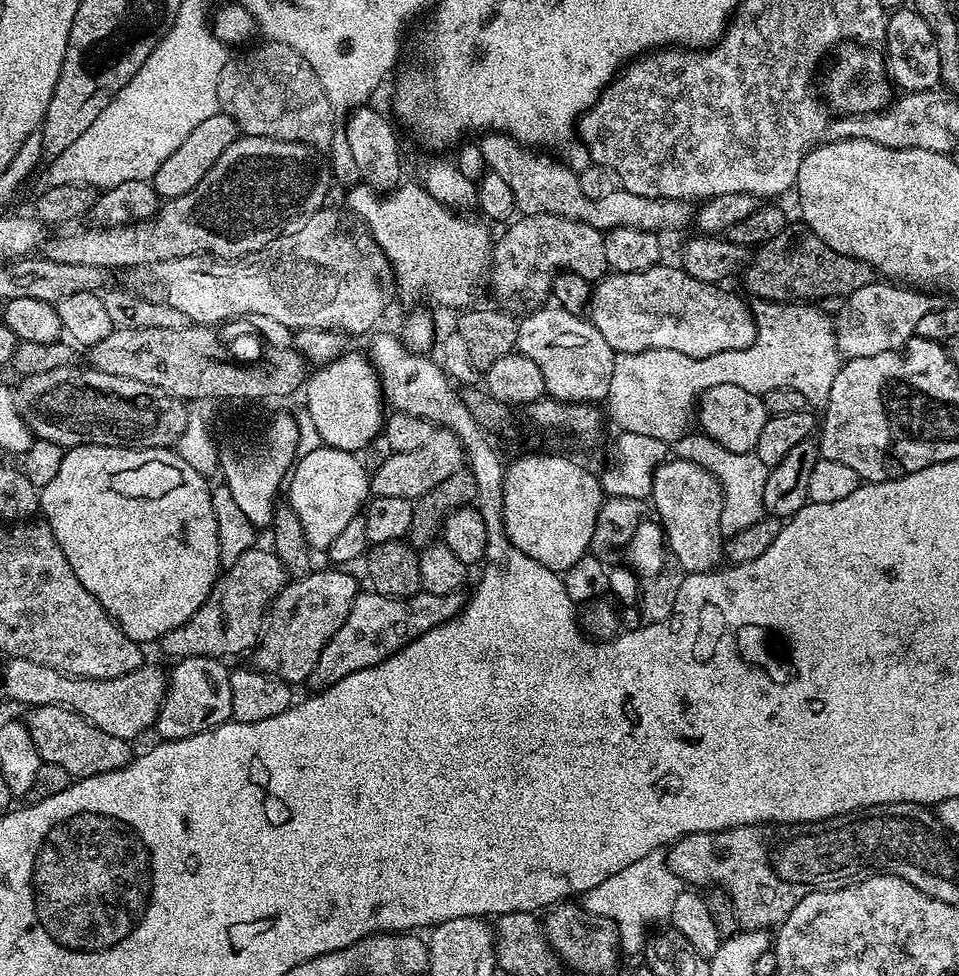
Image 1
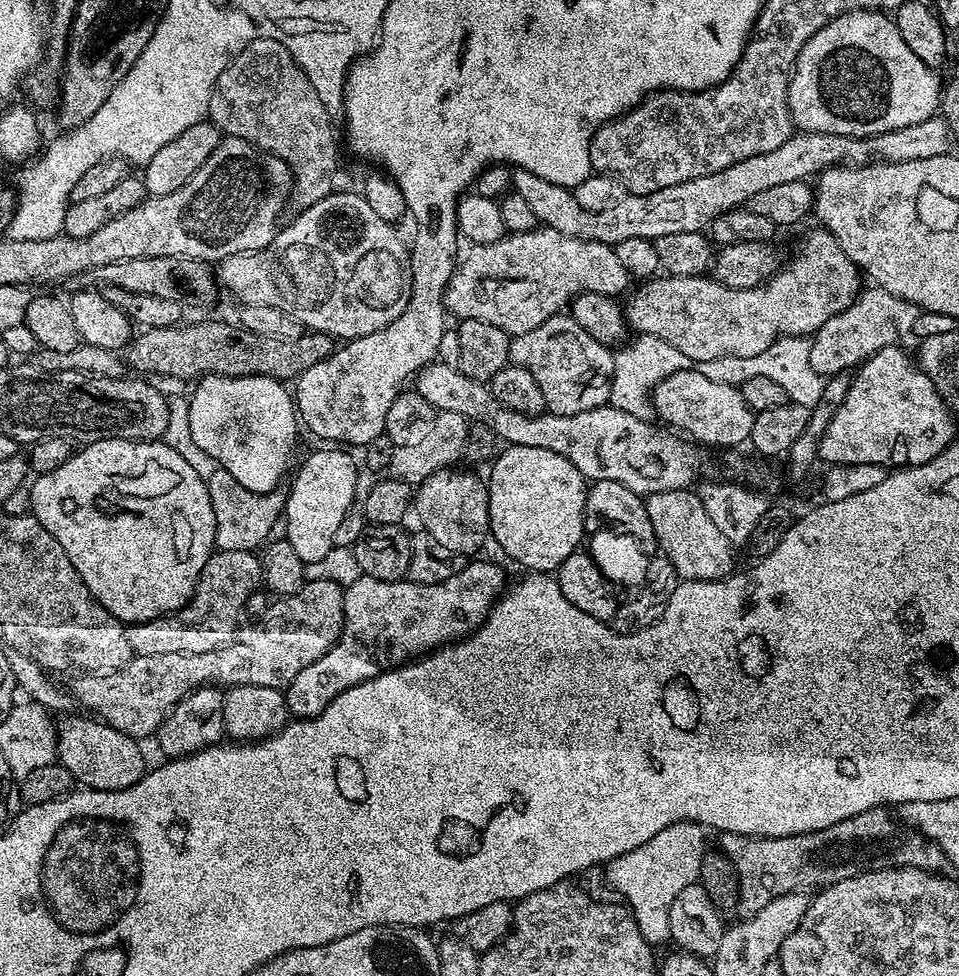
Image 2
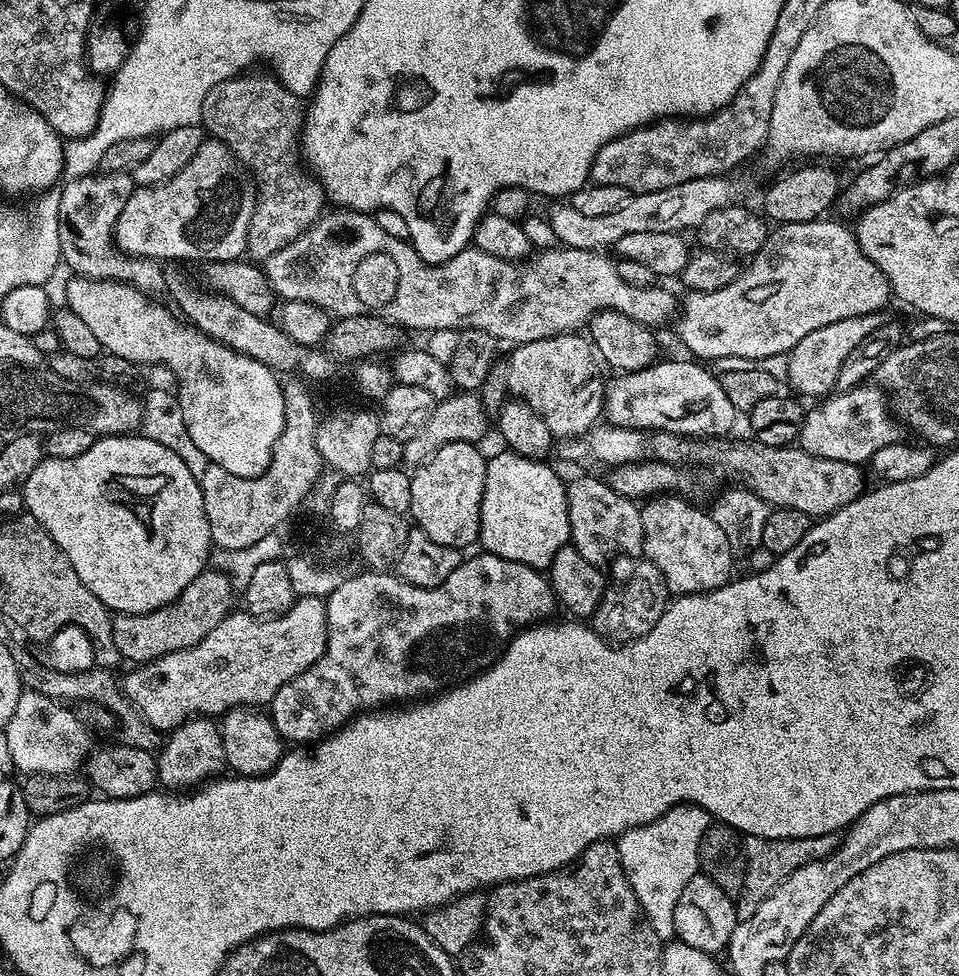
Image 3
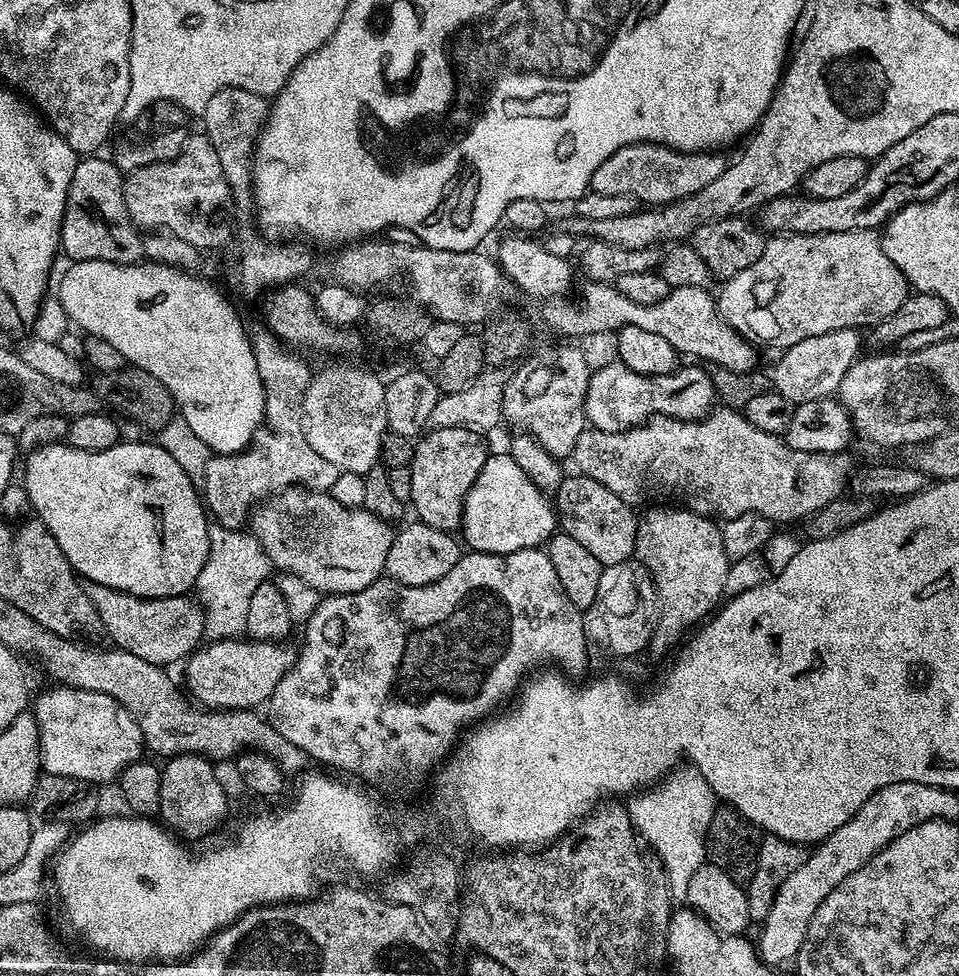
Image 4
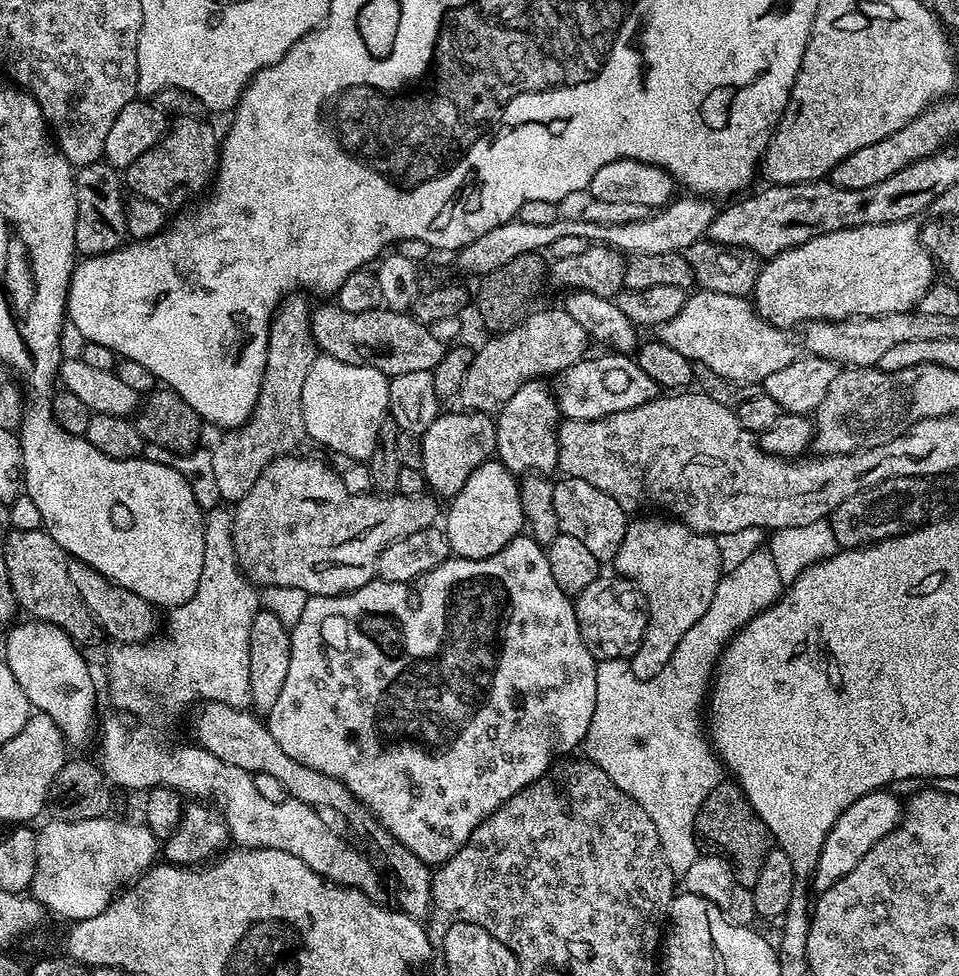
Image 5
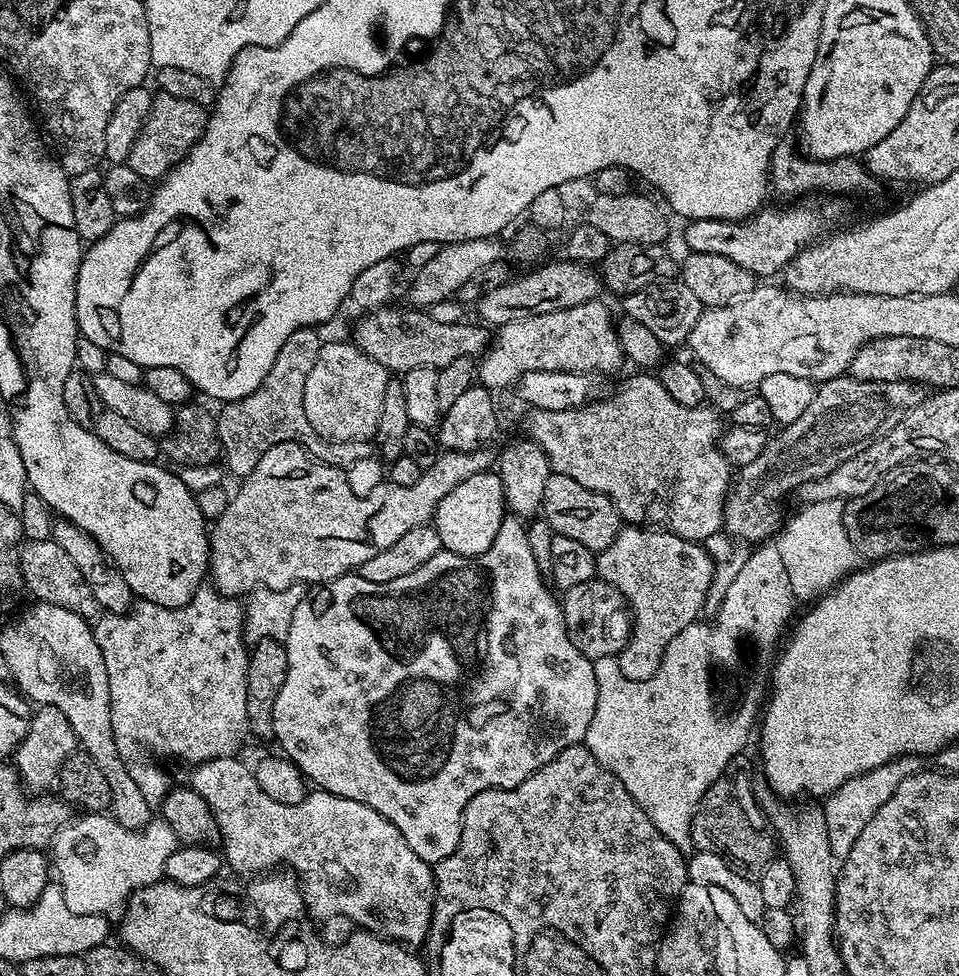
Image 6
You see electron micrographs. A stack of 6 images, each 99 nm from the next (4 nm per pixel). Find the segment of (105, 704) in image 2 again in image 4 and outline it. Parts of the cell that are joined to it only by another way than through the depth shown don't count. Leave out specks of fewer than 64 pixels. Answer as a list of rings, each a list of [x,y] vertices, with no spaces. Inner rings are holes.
[[[249,638],[205,643],[187,657],[188,669],[184,672],[184,680],[188,683],[187,695],[197,705],[222,712],[259,709],[259,704],[260,707],[267,705],[272,699],[278,682],[282,682],[282,678],[296,663],[297,649],[292,649],[289,644]]]

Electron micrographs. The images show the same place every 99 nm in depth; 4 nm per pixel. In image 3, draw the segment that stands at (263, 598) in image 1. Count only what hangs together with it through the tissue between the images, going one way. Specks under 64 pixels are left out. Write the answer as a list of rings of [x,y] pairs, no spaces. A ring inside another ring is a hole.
[[[205,570],[182,590],[182,594],[174,602],[162,606],[158,610],[150,610],[146,614],[128,614],[121,612],[113,615],[112,633],[114,646],[118,646],[121,657],[125,661],[133,660],[133,665],[149,664],[151,660],[162,658],[171,652],[194,646],[222,622],[228,613],[233,611],[232,591],[234,585],[228,576],[219,570]]]

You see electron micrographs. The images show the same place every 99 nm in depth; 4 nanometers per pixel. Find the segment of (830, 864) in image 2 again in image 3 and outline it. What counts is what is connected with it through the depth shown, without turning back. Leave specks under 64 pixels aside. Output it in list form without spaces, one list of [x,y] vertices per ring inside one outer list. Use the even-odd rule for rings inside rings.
[[[831,832],[818,834],[810,838],[778,838],[774,834],[748,834],[743,837],[744,845],[744,885],[735,901],[736,915],[740,920],[750,918],[764,899],[780,885],[794,870],[806,866],[815,860],[826,858],[836,849],[837,837]]]

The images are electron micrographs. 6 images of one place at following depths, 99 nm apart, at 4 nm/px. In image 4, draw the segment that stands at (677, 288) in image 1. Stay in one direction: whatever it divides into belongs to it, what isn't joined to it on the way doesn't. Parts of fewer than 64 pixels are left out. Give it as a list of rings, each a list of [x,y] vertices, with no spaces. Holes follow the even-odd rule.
[[[875,231],[831,232],[830,234],[810,234],[809,236],[773,235],[765,243],[762,258],[758,258],[758,262],[754,262],[754,266],[746,266],[746,270],[742,270],[742,274],[734,274],[732,280],[723,281],[721,288],[724,289],[721,290],[720,296],[718,292],[718,311],[724,317],[726,323],[745,340],[755,342],[757,345],[769,344],[770,347],[776,348],[775,350],[794,346],[798,342],[802,342],[802,338],[810,338],[834,330],[842,330],[843,328],[867,329],[871,325],[882,322],[882,318],[890,318],[890,314],[894,314],[894,310],[898,310],[898,306],[902,306],[902,302],[910,295],[908,279],[902,274],[902,270],[898,270],[898,266],[894,266],[894,262],[890,262],[890,258],[886,258],[886,254],[880,245],[880,236]]]

